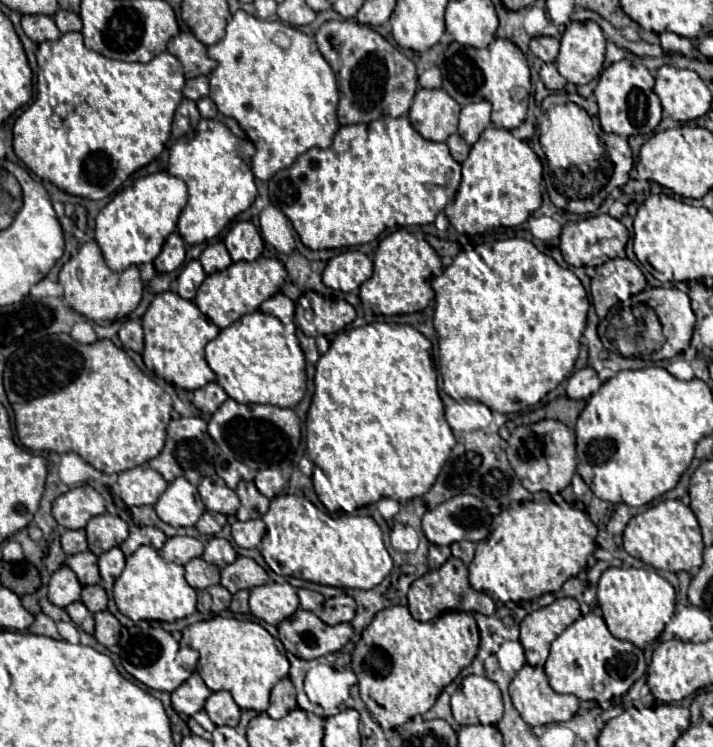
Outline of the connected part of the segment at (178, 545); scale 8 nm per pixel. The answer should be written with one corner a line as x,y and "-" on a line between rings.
190,536
168,538
164,548
160,550
160,554
166,562
174,562
174,564
182,564
182,566
186,562
190,562
192,558
200,558
202,552
204,552
204,544

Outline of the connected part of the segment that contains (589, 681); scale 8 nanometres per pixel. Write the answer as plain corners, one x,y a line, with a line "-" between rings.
588,612
570,624
550,648
546,660
546,674
550,686
558,694
574,694
580,700
594,700
598,704
620,702
622,694
646,672
644,654
638,646
626,640
618,640
610,634
604,618
596,612

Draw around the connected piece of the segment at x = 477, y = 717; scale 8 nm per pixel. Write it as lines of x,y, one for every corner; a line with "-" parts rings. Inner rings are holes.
466,676
458,692
452,694
452,714
454,720
462,726
466,724
496,724
502,718
502,694
496,682
488,680
486,676

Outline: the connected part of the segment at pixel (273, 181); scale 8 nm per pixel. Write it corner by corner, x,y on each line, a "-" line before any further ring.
384,116
368,124
340,126
330,148
308,150
292,166
274,174
268,182
270,202
292,222
302,244
310,250
350,248
372,242
382,230
414,224
432,224
436,214
454,200
460,188
460,164
442,142
422,138
406,116

